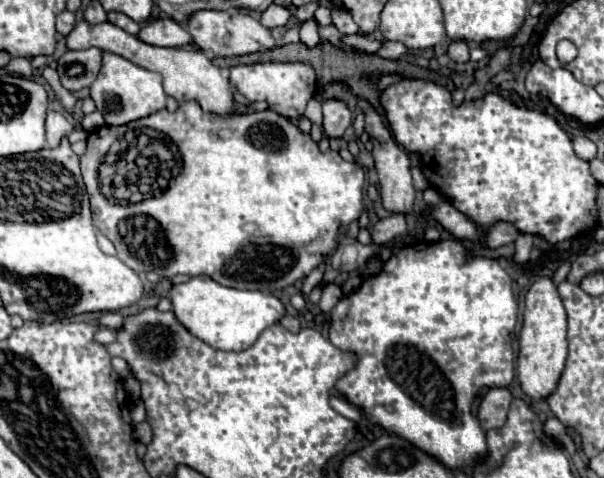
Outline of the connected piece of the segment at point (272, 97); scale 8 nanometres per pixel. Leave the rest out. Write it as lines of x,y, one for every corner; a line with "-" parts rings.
252,63
230,67
230,81
250,101
268,101
268,105
286,119
300,119
306,103
316,93
316,71
308,63

